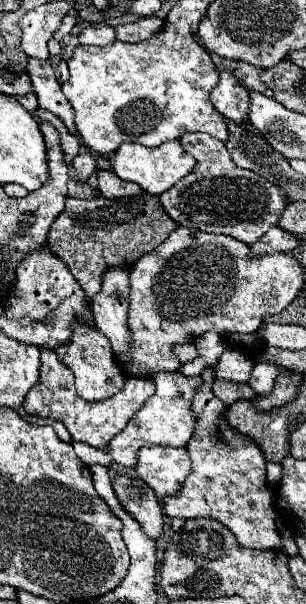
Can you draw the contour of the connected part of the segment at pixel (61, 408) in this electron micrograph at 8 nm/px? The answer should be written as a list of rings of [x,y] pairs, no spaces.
[[[40,348],[40,356],[42,356],[40,382],[28,392],[28,396],[22,404],[24,410],[28,414],[34,414],[34,416],[54,418],[54,420],[64,422],[72,440],[86,442],[86,444],[96,446],[96,448],[106,448],[108,442],[118,432],[124,430],[124,424],[128,424],[128,420],[134,416],[134,412],[138,412],[138,408],[142,408],[144,400],[148,400],[148,396],[152,396],[152,392],[154,392],[152,380],[128,378],[124,388],[118,394],[114,394],[112,398],[106,398],[106,400],[100,400],[100,402],[86,402],[78,396],[78,392],[74,388],[72,370],[58,360],[56,352],[48,350],[48,348]]]

